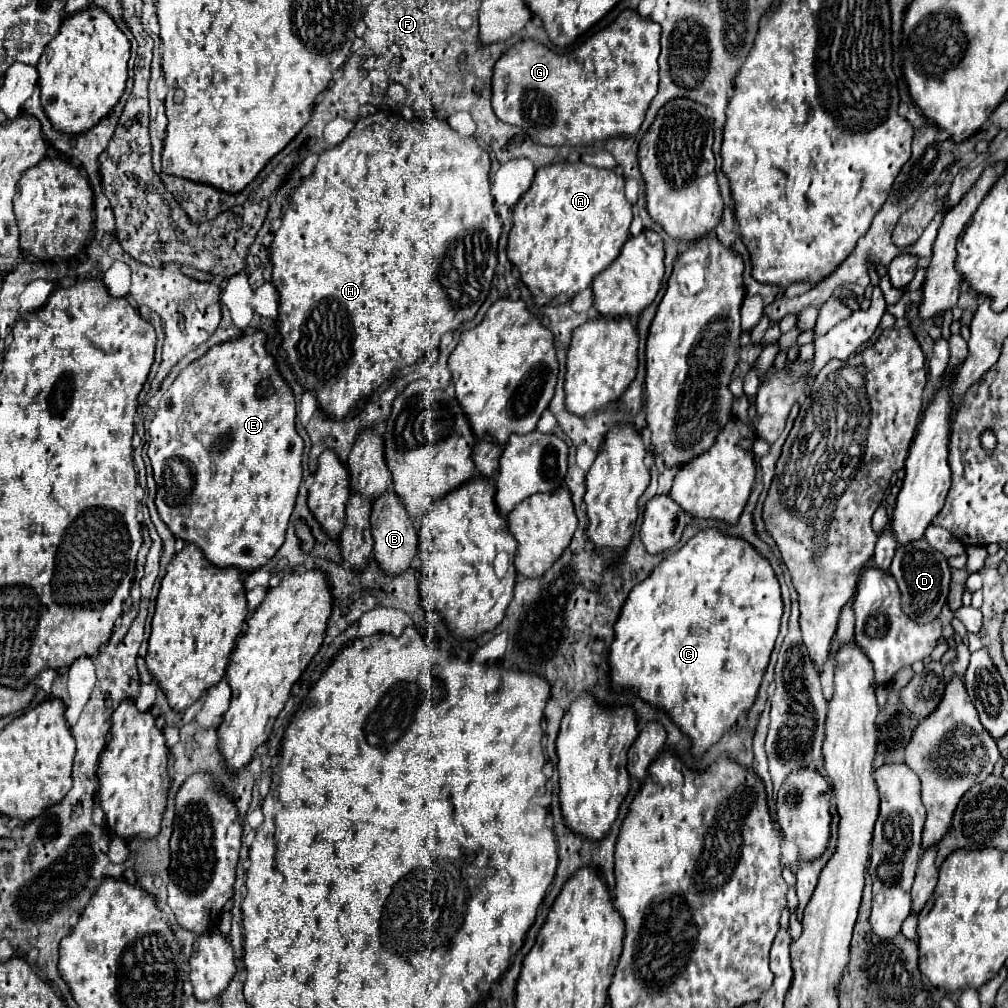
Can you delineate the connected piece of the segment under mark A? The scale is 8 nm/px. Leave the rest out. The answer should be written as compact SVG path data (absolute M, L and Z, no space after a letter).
M582 161L576 163L576 165L554 163L554 165L546 165L546 167L536 169L536 177L534 177L534 183L532 183L530 191L526 191L526 195L522 195L522 199L516 203L516 207L514 207L514 227L510 229L510 235L508 235L506 253L508 253L510 263L520 271L520 281L530 289L536 307L544 307L544 305L548 305L550 301L554 301L560 295L564 295L566 299L572 299L574 295L578 295L580 291L584 291L586 287L590 287L592 279L600 271L604 271L620 255L622 245L630 239L630 223L632 223L632 205L624 197L624 179L618 173L614 173L612 169L594 169L594 167L588 167Z

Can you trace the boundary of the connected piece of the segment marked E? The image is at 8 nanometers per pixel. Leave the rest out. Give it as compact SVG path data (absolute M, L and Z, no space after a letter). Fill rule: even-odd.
M254 331L254 333L246 333L240 339L234 339L230 343L222 343L218 347L212 347L204 357L200 357L198 361L190 363L180 375L178 379L170 385L170 389L164 393L164 397L160 399L160 407L156 411L156 417L150 423L150 443L148 443L148 457L152 463L152 471L154 471L154 481L156 481L156 509L160 513L160 519L168 525L168 529L172 531L174 537L182 539L184 543L194 543L204 557L218 569L224 567L238 567L244 573L250 573L262 565L266 565L276 551L282 547L284 543L284 535L288 529L288 521L296 503L296 495L298 495L298 487L302 481L302 449L304 449L304 441L300 439L300 435L296 433L296 425L294 425L294 417L296 417L296 409L294 409L294 395L290 391L290 387L286 385L286 381L280 377L272 355L266 351L264 347L266 343L266 335L262 331ZM178 461L182 465L188 467L188 475L190 475L190 487L180 487L176 473L172 471L172 463Z

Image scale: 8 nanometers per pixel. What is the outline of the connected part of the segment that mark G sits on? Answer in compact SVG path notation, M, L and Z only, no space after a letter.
M630 9L622 11L610 27L562 55L524 39L496 63L492 107L500 121L522 127L540 145L588 145L608 137L632 137L658 93L658 55L660 27Z

